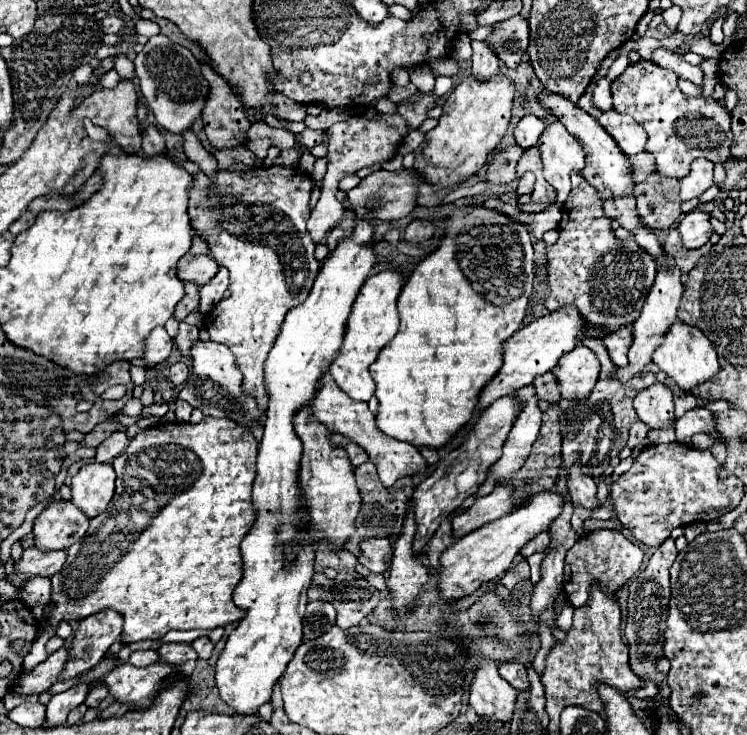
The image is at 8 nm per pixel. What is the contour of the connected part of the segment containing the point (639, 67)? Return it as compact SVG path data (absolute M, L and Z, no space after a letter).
M646 60L630 64L612 82L612 98L616 112L632 116L646 130L646 150L654 154L656 170L662 176L684 178L696 158L724 162L730 156L730 112L714 98L684 96L678 88L678 76L672 70Z

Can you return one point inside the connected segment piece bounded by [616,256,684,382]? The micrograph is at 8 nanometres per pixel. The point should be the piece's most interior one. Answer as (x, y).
(660, 307)

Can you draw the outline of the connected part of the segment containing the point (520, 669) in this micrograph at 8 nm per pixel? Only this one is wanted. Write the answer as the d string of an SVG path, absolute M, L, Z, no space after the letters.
M500 662L498 672L502 678L506 678L514 688L528 690L528 676L526 666L522 662Z

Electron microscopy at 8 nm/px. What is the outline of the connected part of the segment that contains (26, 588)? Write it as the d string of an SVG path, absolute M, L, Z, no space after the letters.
M32 578L20 590L20 600L32 610L36 620L42 620L46 602L50 600L50 578Z

